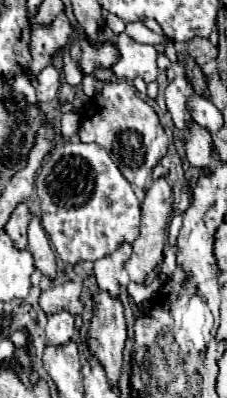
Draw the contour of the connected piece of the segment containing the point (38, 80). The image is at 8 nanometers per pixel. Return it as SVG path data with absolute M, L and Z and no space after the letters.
M57 66L45 68L39 74L33 74L31 82L37 90L37 100L39 102L51 102L51 100L55 100L57 90L61 86L61 70Z

